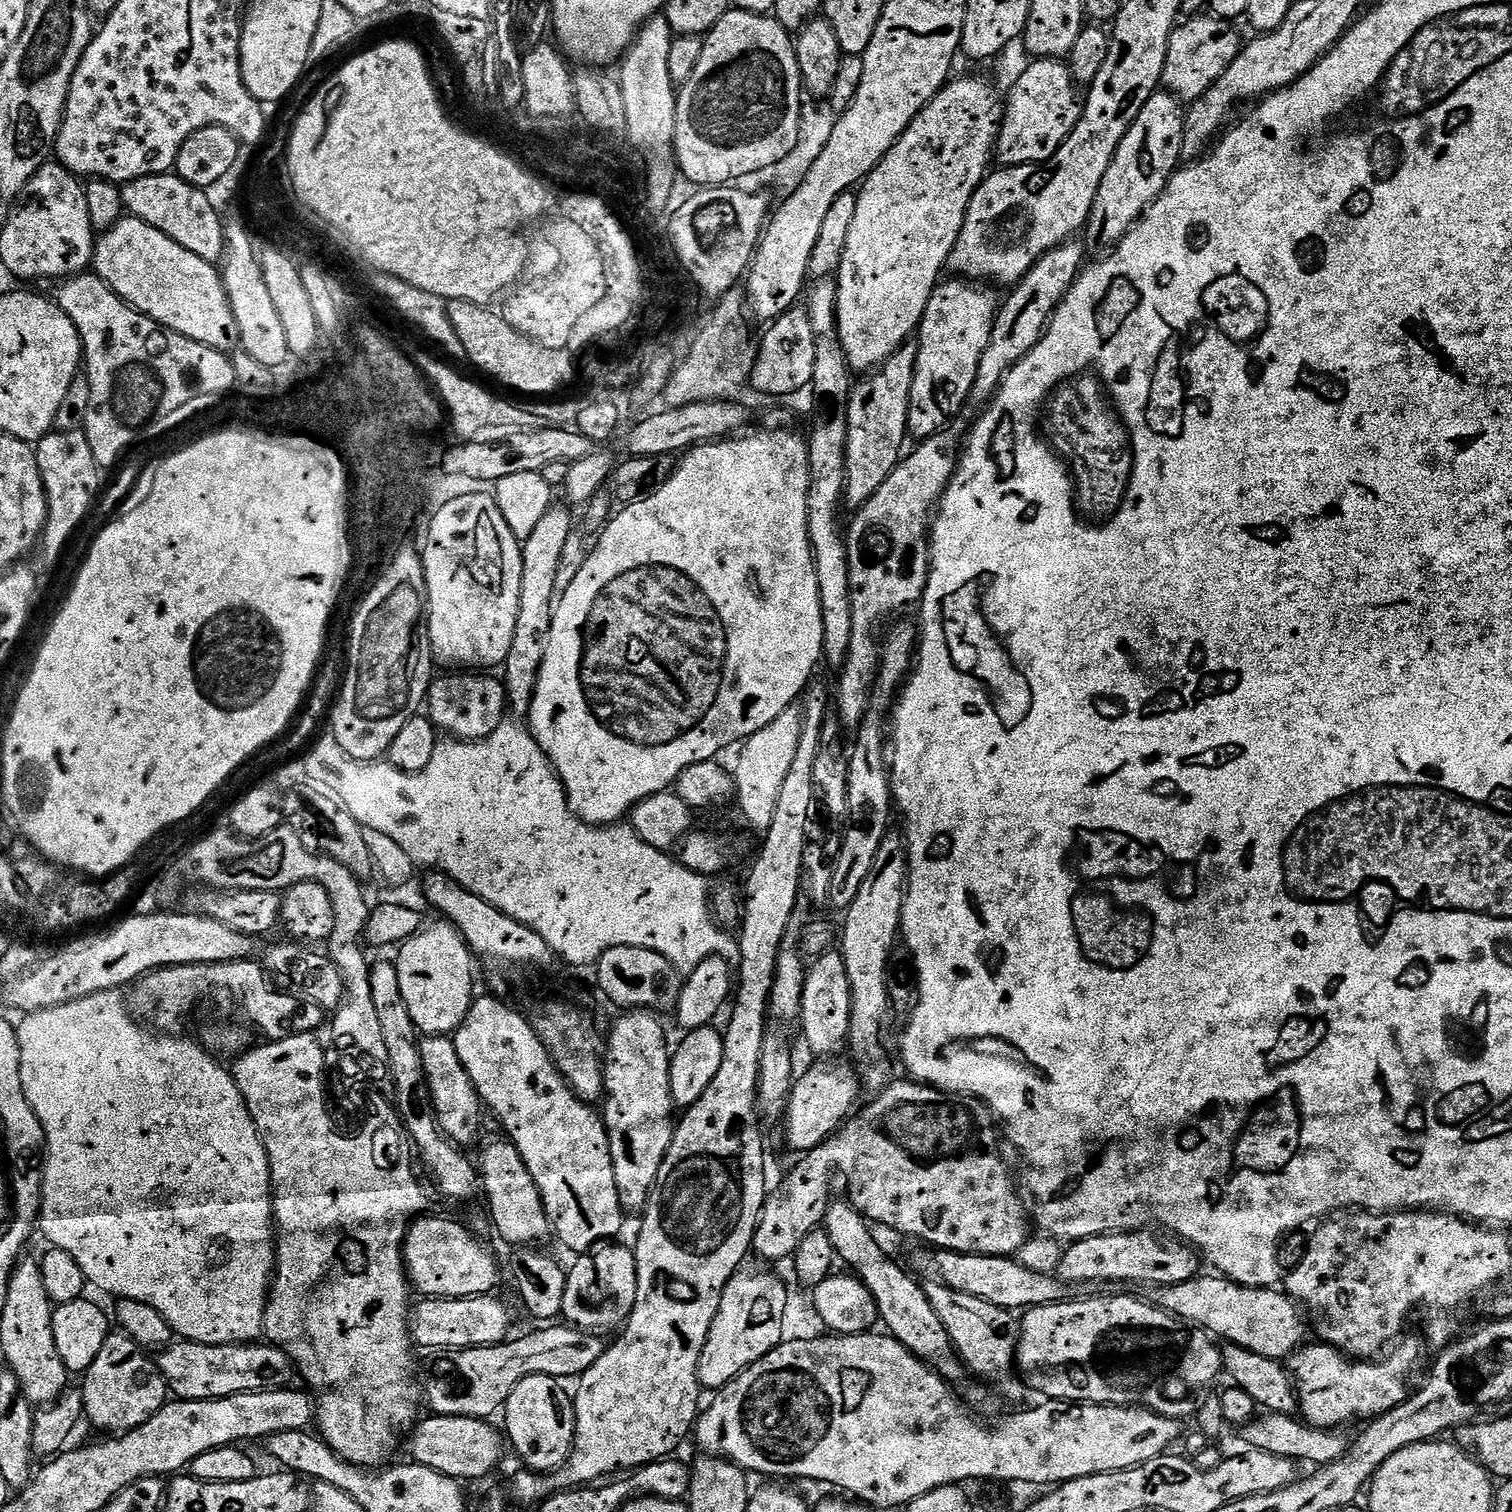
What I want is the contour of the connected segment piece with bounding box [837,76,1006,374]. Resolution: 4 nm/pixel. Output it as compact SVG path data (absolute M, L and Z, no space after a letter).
M964 76L961 80L953 79L941 88L940 93L933 98L914 118L914 122L904 133L899 142L885 154L882 162L863 181L856 197L856 213L854 214L854 226L850 226L850 238L846 238L846 250L842 254L842 262L838 273L837 289L837 327L844 348L847 350L848 364L853 373L868 374L880 367L896 353L903 344L909 343L908 336L920 327L920 319L924 317L926 306L932 297L932 291L941 283L942 275L948 266L954 246L958 242L958 236L962 234L962 228L966 222L968 207L974 194L978 190L984 177L989 175L988 163L993 163L996 139L1000 137L1000 128L1004 124L1005 97L992 84L987 84L980 76Z

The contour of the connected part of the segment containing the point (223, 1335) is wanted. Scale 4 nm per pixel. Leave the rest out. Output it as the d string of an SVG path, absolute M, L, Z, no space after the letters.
M119 991L99 992L93 996L87 996L81 1000L75 1000L69 1004L63 1004L57 1008L47 1008L41 1012L33 1012L25 1015L21 1024L18 1024L16 1037L20 1043L20 1073L22 1074L22 1090L34 1110L34 1114L40 1119L41 1126L44 1127L44 1147L46 1149L46 1159L44 1162L44 1186L40 1189L40 1214L38 1217L38 1228L44 1231L44 1236L49 1241L51 1247L58 1250L66 1250L78 1266L82 1266L82 1274L89 1285L101 1288L104 1292L109 1292L112 1298L121 1300L133 1300L134 1302L146 1302L146 1306L154 1306L162 1318L166 1318L168 1325L172 1327L173 1333L177 1337L185 1340L193 1340L199 1344L251 1344L259 1341L264 1336L264 1315L268 1306L268 1298L272 1287L272 1277L276 1267L276 1237L278 1235L274 1227L274 1215L272 1210L272 1167L266 1154L266 1146L263 1138L258 1134L254 1118L242 1098L242 1094L236 1085L231 1071L223 1068L221 1061L213 1056L207 1048L196 1044L192 1040L180 1040L176 1034L157 1034L149 1030L145 1025L137 1022L127 1003L125 997Z

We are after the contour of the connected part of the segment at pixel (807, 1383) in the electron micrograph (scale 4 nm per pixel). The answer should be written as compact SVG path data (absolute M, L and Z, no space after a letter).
M871 1330L858 1333L856 1336L841 1336L835 1334L823 1334L812 1341L783 1341L770 1354L763 1356L754 1366L750 1366L741 1376L731 1380L724 1388L715 1393L716 1401L701 1411L694 1425L694 1440L701 1449L701 1453L709 1456L718 1456L729 1460L731 1464L738 1465L749 1474L757 1472L760 1476L772 1476L768 1478L780 1478L776 1476L797 1476L800 1480L817 1480L820 1484L833 1484L841 1488L841 1493L863 1502L873 1509L896 1508L906 1506L911 1500L922 1498L922 1494L930 1494L930 1490L938 1490L947 1484L963 1485L963 1480L1013 1480L1016 1486L1021 1484L1052 1484L1048 1486L1059 1486L1074 1478L1086 1478L1090 1474L1106 1474L1117 1472L1138 1466L1142 1462L1150 1462L1154 1458L1165 1455L1172 1443L1179 1441L1182 1436L1180 1432L1179 1419L1164 1416L1160 1412L1153 1412L1150 1408L1139 1406L1121 1406L1118 1404L1090 1404L1087 1402L1069 1402L1066 1400L1045 1399L1044 1404L1032 1408L1029 1412L1016 1412L1013 1416L1005 1418L1001 1424L991 1428L980 1420L975 1420L968 1411L969 1405L963 1399L956 1397L956 1392L951 1383L932 1371L924 1361L903 1344L896 1340L891 1334L879 1336L879 1331Z

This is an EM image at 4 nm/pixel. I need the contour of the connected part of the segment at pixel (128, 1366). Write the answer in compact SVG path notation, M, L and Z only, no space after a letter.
M119 1330L109 1331L105 1344L102 1346L98 1358L88 1367L86 1375L83 1377L84 1385L84 1414L87 1423L92 1423L94 1427L101 1428L104 1434L125 1434L135 1428L142 1427L143 1424L155 1415L166 1403L170 1396L170 1389L164 1375L160 1373L160 1365L155 1359L152 1360L149 1353L134 1338L130 1338L125 1332Z

